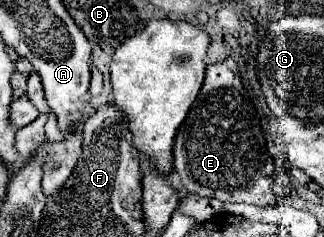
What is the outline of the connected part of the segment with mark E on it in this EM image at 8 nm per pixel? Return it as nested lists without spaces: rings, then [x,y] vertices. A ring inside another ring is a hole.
[[[227,58],[225,62],[213,64],[207,68],[203,88],[191,106],[191,112],[187,120],[181,124],[175,146],[173,146],[173,158],[175,158],[175,172],[181,174],[185,190],[207,196],[207,198],[217,198],[221,202],[247,202],[263,208],[275,208],[281,204],[281,196],[275,196],[271,190],[273,182],[273,156],[269,154],[265,146],[265,138],[261,132],[259,116],[255,112],[253,102],[249,100],[237,62],[233,58]]]

